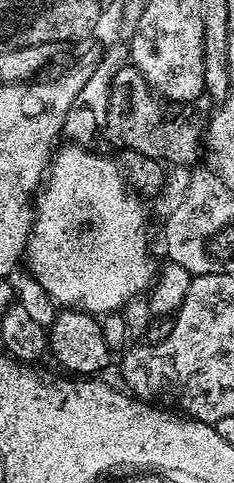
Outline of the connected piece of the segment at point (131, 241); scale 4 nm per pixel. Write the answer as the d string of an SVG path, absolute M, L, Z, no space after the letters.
M66 143L62 150L59 148L53 154L52 160L48 166L48 172L32 202L34 206L34 223L30 227L30 238L26 244L24 254L24 265L30 268L29 276L36 283L44 287L58 307L68 309L83 309L86 313L95 315L105 315L107 313L116 313L129 303L133 297L143 296L153 285L155 276L160 268L159 262L154 262L154 257L150 254L150 229L146 226L146 209L143 198L128 184L125 177L122 176L121 168L113 156L105 157L102 153L93 153L93 148L83 147L78 143Z

